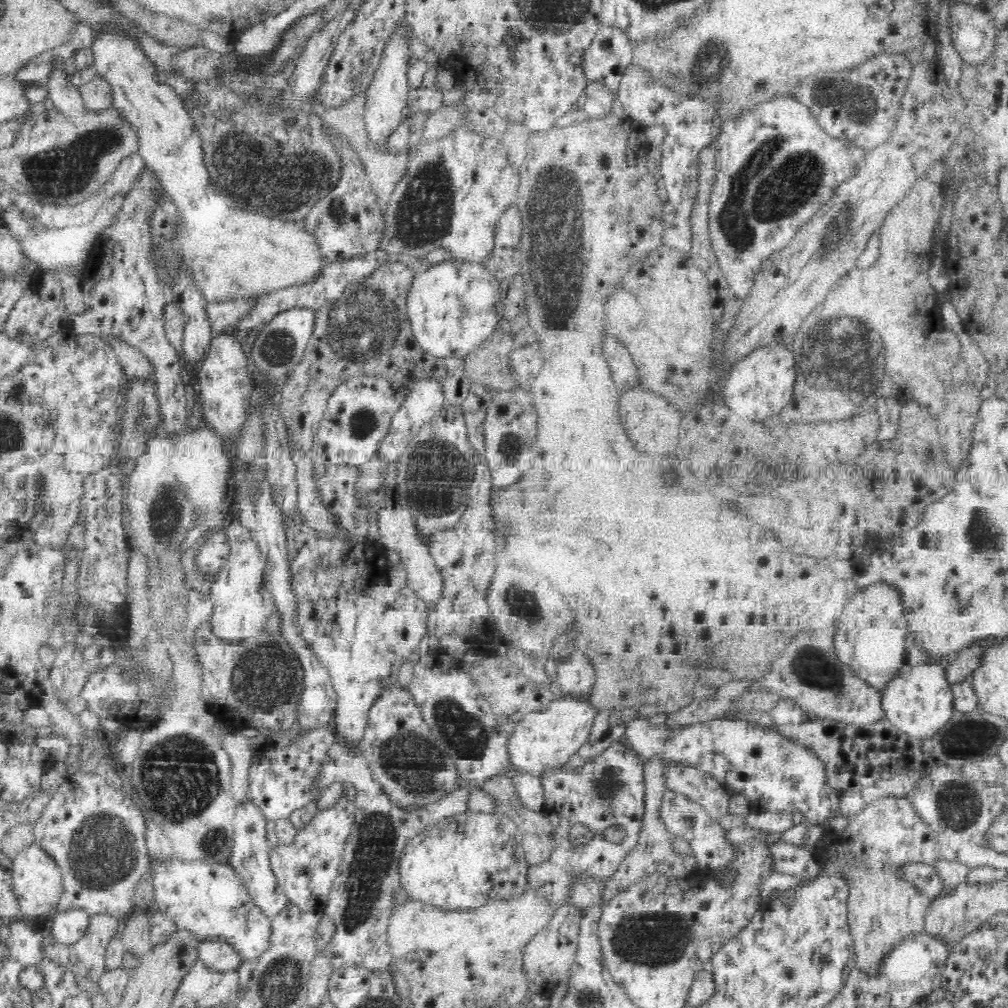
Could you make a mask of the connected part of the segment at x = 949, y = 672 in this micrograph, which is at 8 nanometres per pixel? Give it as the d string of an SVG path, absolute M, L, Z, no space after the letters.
M977 643L970 648L958 651L949 659L949 662L943 667L950 685L970 680L974 670L978 668L981 661L982 651L981 643Z

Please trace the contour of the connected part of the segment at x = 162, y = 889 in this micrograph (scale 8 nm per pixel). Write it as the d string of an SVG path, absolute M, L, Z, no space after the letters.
M172 860L168 864L158 864L158 874L156 874L158 892L149 898L154 910L170 917L178 929L191 930L191 934L198 938L200 943L208 939L222 937L237 952L241 962L246 965L257 960L262 952L266 952L272 935L271 919L254 903L248 889L242 882L242 877L238 875L230 863L222 865L221 863L200 862L198 863L198 876L196 876L196 870L192 870L192 868L182 870L180 866L182 864L179 863L179 860Z

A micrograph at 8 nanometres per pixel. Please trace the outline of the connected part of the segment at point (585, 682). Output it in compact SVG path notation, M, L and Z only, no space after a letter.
M570 647L570 656L562 664L553 664L553 682L558 694L584 694L589 697L592 694L595 670L583 652L574 652Z

